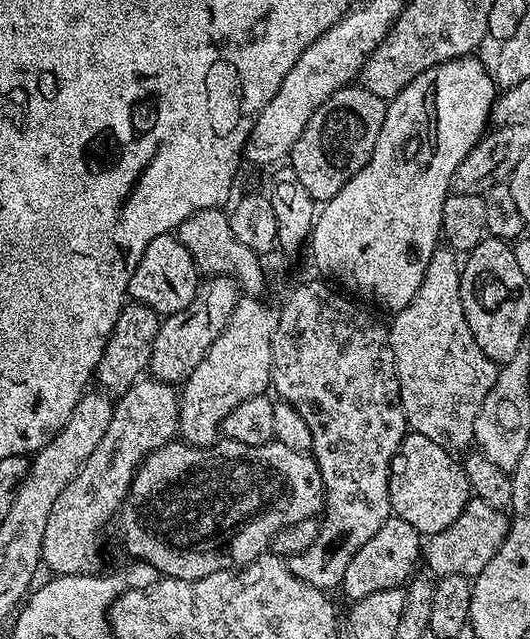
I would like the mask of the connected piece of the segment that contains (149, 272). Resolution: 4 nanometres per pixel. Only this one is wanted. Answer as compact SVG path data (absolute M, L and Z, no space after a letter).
M164 233L147 243L143 259L139 259L135 275L131 275L128 296L138 305L150 305L158 315L168 315L183 311L183 307L195 299L198 288L199 274L191 251L187 251L173 233Z

